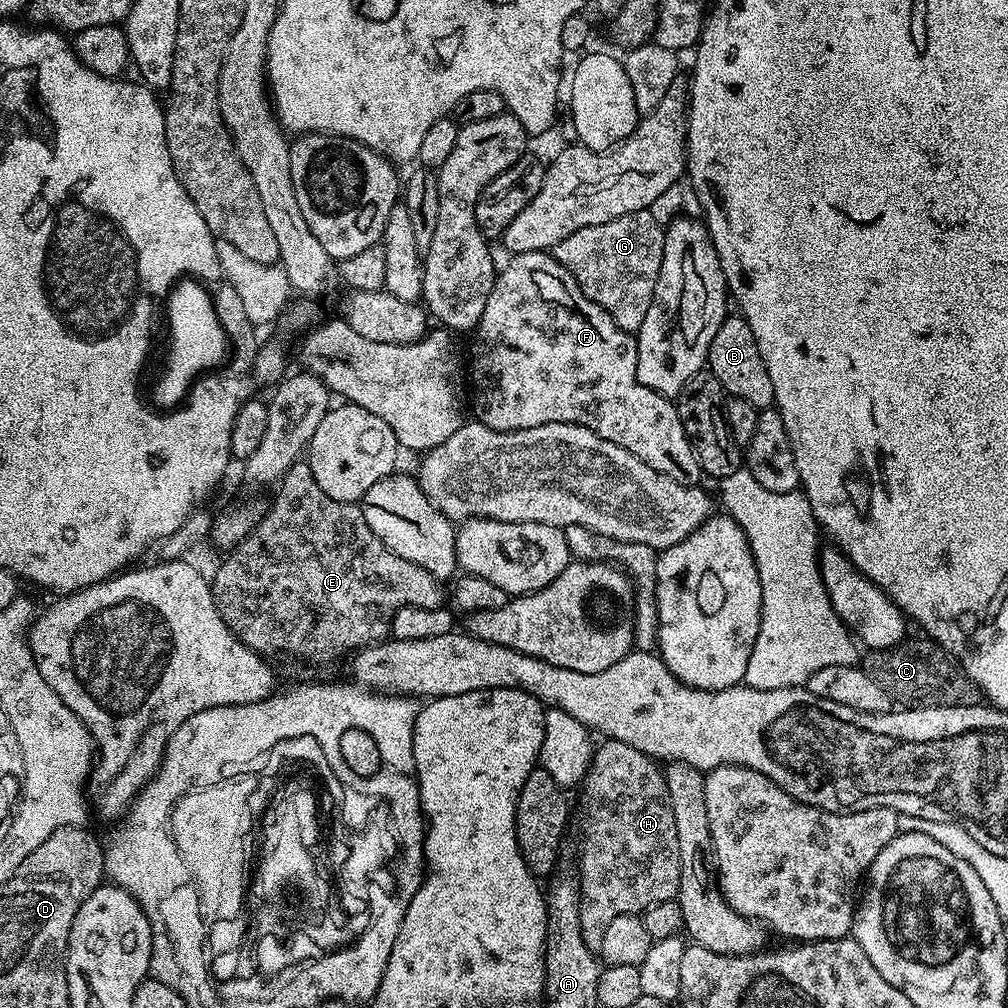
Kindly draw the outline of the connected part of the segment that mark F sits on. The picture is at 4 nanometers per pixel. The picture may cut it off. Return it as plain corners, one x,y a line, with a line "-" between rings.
547,251
543,252
517,252
511,257
508,265
501,267
496,273
496,281
490,290
490,298
486,298
486,310
482,310
482,318
474,329
472,340
472,372
470,368
470,388
476,391
476,416
481,424
490,426
490,430
499,432
513,432
514,430
530,430
534,426
546,426
547,424
577,424
583,428
589,428
598,438
606,438
606,442
614,442
614,446
622,446
630,454
634,454
646,466
653,468
657,474
666,474
666,478
674,478
674,482
699,485
702,480
700,463
686,438
686,430
682,426
682,418
678,418
678,410
675,403
669,397
650,390
650,386
642,386
638,382
638,350
636,349
636,336
633,333
622,330
578,286
578,282
556,261
555,256

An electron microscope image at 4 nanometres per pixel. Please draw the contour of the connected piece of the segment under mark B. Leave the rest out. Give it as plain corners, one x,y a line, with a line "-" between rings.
739,314
724,317
722,326
718,326
718,334
714,334
714,342
708,347
706,361
707,371
718,378
728,396
746,398
750,406
758,410
770,408
774,404
774,385
770,382
770,374
766,374
766,362
762,362
762,354
758,354
758,342
754,342
754,330

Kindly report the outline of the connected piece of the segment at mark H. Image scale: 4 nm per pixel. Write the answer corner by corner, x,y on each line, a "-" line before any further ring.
605,739
595,745
592,761
588,763
588,772
584,775
580,792
580,921
582,922
582,938
586,938
586,946
598,950
602,946
602,936
606,934
606,926
619,916
643,914
658,903
677,899
680,891
680,859
678,858
678,830
674,826
674,810
670,806
670,798
666,790
666,782
661,765
653,757
644,752
634,750
626,742

